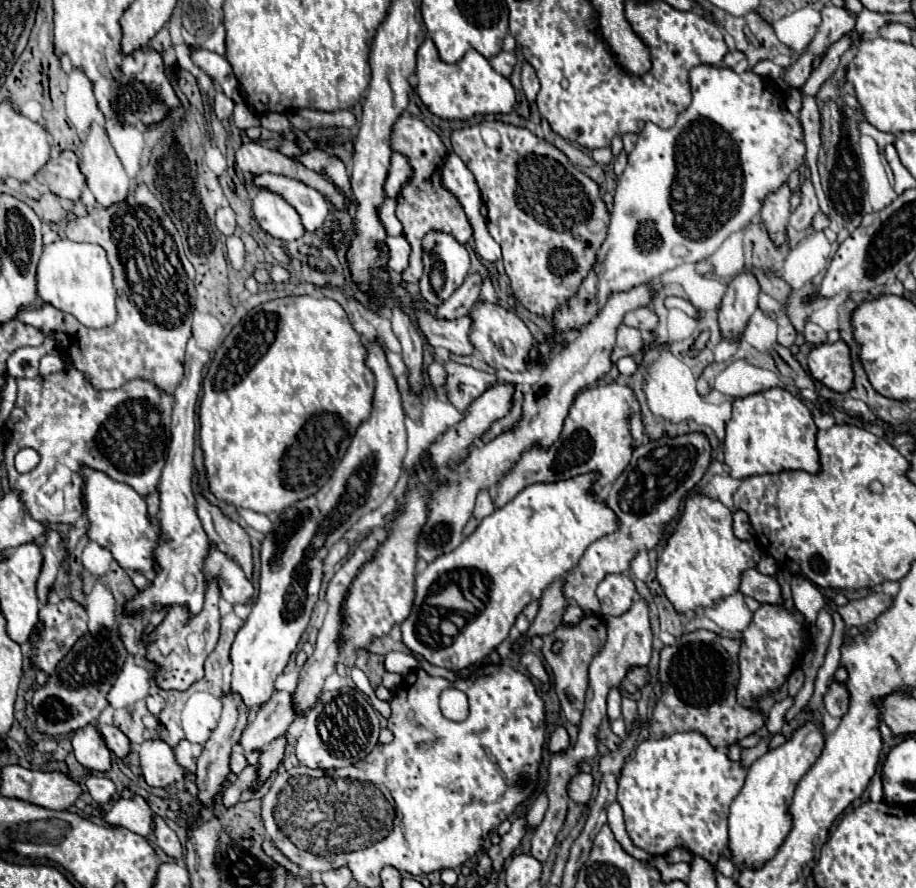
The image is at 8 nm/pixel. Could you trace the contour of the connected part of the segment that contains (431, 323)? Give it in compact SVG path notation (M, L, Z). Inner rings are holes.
M415 301L415 311L419 317L419 327L433 347L443 347L455 355L471 355L475 351L469 341L471 331L469 315L453 321L437 321L429 311L423 309L419 301Z

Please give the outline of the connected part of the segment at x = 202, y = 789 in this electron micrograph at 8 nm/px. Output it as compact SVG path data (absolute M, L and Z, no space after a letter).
M229 693L223 695L223 713L219 719L219 725L215 727L215 731L211 733L209 741L203 747L203 753L197 759L197 771L195 771L195 781L197 781L197 799L201 801L201 805L205 809L209 809L215 801L215 797L223 791L223 785L227 781L227 775L231 773L229 769L229 755L233 745L239 741L241 731L247 723L247 715L249 711L245 709L245 705L241 705L241 697L229 697Z

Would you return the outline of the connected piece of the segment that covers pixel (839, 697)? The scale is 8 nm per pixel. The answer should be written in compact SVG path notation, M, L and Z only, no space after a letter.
M833 681L833 683L829 685L827 695L825 695L825 709L827 709L833 717L841 719L841 717L847 713L847 707L849 707L849 693L847 693L845 685Z

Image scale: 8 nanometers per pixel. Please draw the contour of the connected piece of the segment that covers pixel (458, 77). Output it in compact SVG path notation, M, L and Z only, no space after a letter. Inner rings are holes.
M425 39L417 51L417 79L417 93L421 101L441 119L471 119L475 115L511 113L515 105L515 91L509 79L501 77L475 49L467 51L459 63L449 65L441 61L435 43Z

